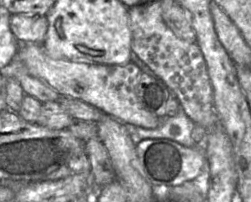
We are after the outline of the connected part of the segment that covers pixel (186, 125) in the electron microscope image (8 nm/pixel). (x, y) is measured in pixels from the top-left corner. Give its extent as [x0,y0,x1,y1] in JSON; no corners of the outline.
[125,105,208,157]

